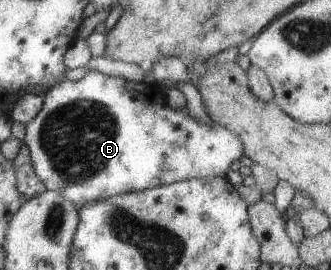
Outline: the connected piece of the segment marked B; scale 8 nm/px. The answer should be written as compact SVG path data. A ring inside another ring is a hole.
M90 70L82 79L78 81L62 80L54 84L43 96L42 109L36 117L32 118L25 126L25 136L23 143L28 146L31 162L37 176L46 185L46 189L62 192L63 196L76 204L78 209L90 202L106 200L107 197L128 192L139 192L154 186L163 186L177 181L189 180L192 178L211 178L214 176L226 176L230 170L230 165L240 159L245 154L241 139L237 133L232 132L223 125L211 122L210 124L202 123L194 119L188 112L188 108L173 108L168 102L164 88L155 87L153 84L147 84L144 81L128 81L116 76L108 76L99 70Z

